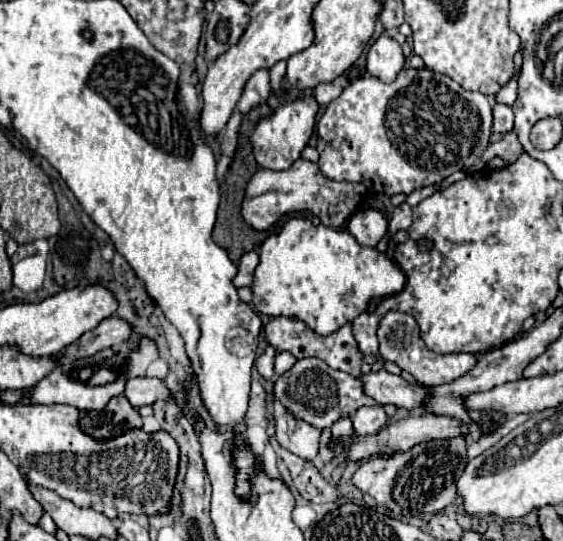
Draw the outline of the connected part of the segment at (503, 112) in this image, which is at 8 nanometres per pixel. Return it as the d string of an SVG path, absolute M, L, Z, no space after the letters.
M493 105L493 131L495 133L509 133L513 129L513 111L507 105Z

